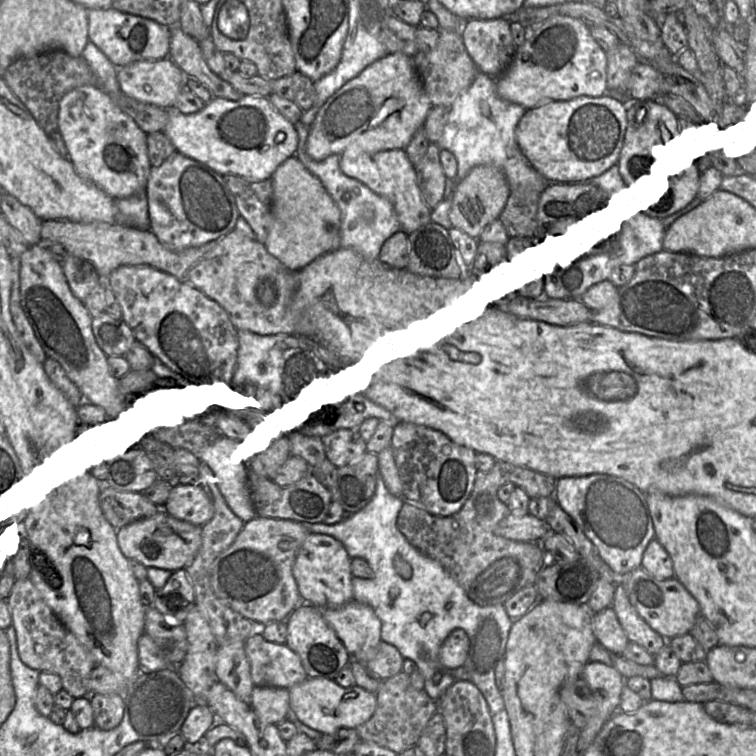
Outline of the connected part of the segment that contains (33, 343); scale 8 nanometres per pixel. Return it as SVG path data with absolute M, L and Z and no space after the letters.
M10 256L11 261L11 297L10 297L10 313L13 323L18 332L19 337L33 354L33 356L42 364L48 356L37 340L34 331L25 316L20 304L20 257Z

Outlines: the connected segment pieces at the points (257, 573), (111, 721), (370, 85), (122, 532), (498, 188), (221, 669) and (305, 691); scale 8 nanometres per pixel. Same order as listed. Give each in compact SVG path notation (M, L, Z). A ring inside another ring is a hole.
M256 515L248 522L244 522L242 529L237 534L233 543L227 549L219 553L209 567L209 580L213 592L222 602L227 604L236 612L240 613L243 617L256 623L256 625L264 625L266 623L274 621L286 621L287 617L291 614L291 612L300 603L303 602L298 591L296 580L293 576L293 564L300 546L302 545L303 541L309 533L310 532L308 531L306 526L304 526L302 522L296 520L277 519Z
M92 694L89 700L95 727L101 730L111 730L121 723L124 715L122 694Z
M397 52L386 54L367 66L358 76L346 82L319 109L310 126L306 152L314 161L322 161L331 155L341 155L345 150L361 150L376 153L405 149L415 133L423 127L432 104L424 90L413 58Z
M163 507L150 516L116 529L118 546L126 557L132 557L145 567L158 567L169 571L184 568L201 545L201 526L168 514Z
M490 165L473 167L456 183L450 209L451 228L461 230L479 241L485 228L499 220L510 194L511 189L502 170Z
M244 641L219 646L216 654L216 680L228 687L240 700L248 702L254 688Z
M307 677L303 682L298 683L289 688L290 709L295 714L300 722L304 725L319 731L322 734L333 734L340 728L356 728L371 718L375 712L377 705L376 694L370 692L360 686L352 685L342 687L337 684L334 679L324 677ZM347 692L356 693L355 697L344 699L344 694Z

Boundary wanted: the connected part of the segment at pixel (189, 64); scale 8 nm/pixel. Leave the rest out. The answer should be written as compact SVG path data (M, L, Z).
M179 26L171 27L170 33L168 56L187 78L199 80L213 98L237 101L244 96L209 69L195 39L185 34Z

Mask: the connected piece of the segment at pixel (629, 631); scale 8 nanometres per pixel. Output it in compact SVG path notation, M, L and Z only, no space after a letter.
M621 580L616 583L611 608L615 611L630 642L643 647L653 656L657 655L667 645L668 641L651 629L630 604Z

